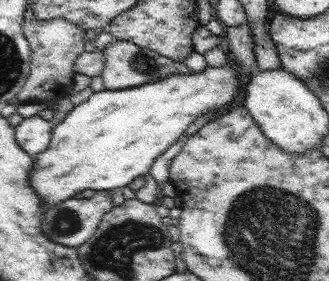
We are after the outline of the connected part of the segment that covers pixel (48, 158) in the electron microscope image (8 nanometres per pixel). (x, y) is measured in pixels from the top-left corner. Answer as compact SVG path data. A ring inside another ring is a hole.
M225 64L222 67L207 66L203 71L188 75L172 74L164 80L140 87L93 92L88 100L74 106L64 120L53 125L50 145L33 157L30 184L34 192L46 206L54 206L72 199L82 190L119 191L120 186L128 186L136 176L144 176L149 172L154 160L180 139L199 116L209 111L216 112L235 99L240 87L239 80L240 72L236 66Z

